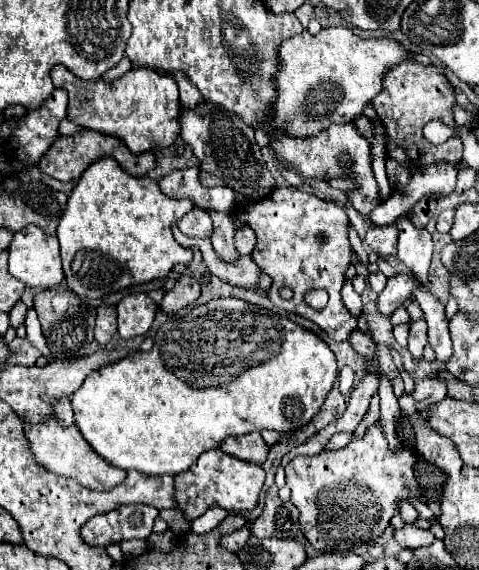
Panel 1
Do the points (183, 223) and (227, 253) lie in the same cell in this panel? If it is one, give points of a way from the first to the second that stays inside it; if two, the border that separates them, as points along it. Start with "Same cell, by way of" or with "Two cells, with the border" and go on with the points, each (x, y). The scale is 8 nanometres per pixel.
Two cells, with the border (208, 210), (210, 218), (213, 222), (213, 232), (212, 237), (210, 239)

